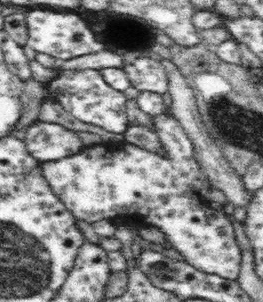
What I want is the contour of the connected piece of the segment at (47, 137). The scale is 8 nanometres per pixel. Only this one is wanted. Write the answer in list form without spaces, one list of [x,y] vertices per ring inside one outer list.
[[[38,119],[26,127],[23,140],[29,154],[39,163],[75,155],[85,147],[77,132]]]

